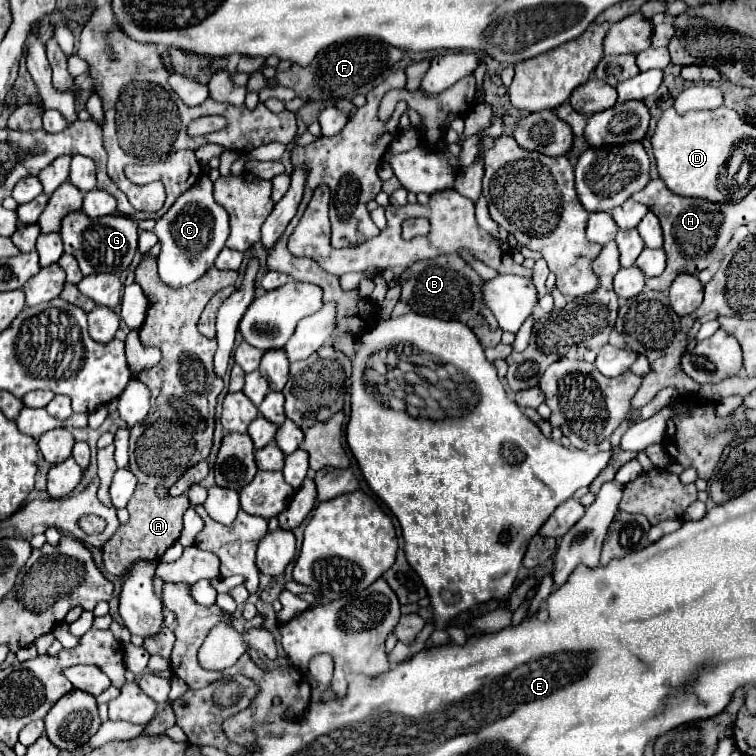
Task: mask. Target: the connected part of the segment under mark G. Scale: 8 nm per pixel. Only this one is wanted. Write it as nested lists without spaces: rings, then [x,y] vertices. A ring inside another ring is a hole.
[[[77,210],[63,218],[61,238],[65,244],[65,252],[77,258],[81,272],[85,276],[95,272],[121,274],[131,266],[133,256],[137,252],[137,222],[131,216],[121,216],[121,214],[89,218],[85,216],[83,210]]]

